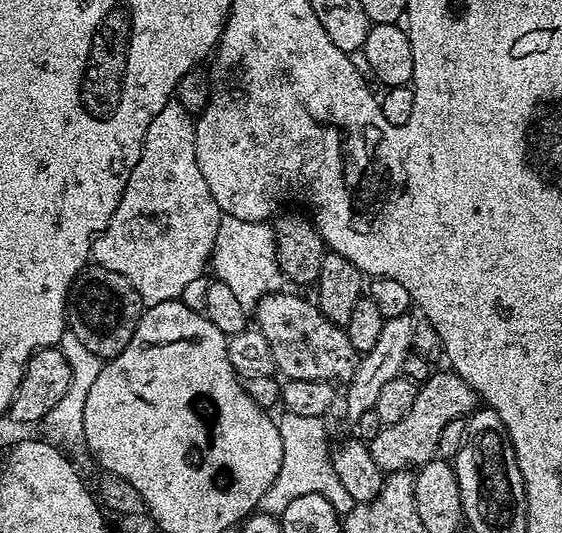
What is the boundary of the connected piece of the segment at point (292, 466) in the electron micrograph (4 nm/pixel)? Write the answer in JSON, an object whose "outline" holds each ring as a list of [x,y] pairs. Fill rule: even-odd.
{"outline":[[[288,413],[282,414],[277,428],[283,441],[283,465],[279,465],[279,473],[275,481],[271,481],[271,489],[263,493],[259,507],[260,510],[270,513],[280,513],[303,493],[317,491],[320,495],[328,495],[331,505],[337,508],[340,516],[345,516],[353,507],[354,501],[351,493],[339,485],[339,477],[335,477],[333,460],[331,458],[331,442],[325,436],[324,418],[299,417]]]}

